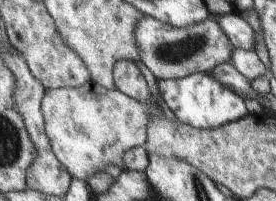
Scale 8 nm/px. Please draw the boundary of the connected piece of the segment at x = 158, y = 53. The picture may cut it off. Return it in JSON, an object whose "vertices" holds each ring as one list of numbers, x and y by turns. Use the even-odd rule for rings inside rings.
{"vertices":[[143,16,133,29,139,60,151,71,157,80,170,80,195,73,208,73,221,63,229,63,233,45,227,41,225,33,217,25,215,17,208,16,185,29,171,27,157,19]]}

